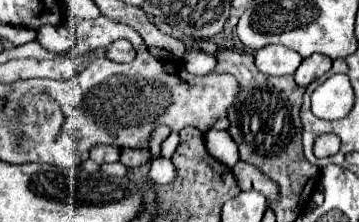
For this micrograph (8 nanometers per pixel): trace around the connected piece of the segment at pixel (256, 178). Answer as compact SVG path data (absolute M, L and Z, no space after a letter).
M238 160L236 166L232 168L232 174L242 190L258 190L266 198L276 198L278 196L278 186L270 178L266 178L254 164L248 164L244 160Z

